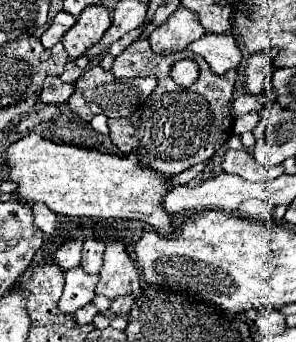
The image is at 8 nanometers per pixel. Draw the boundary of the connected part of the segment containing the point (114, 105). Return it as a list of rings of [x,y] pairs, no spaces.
[[[92,65],[84,75],[78,77],[74,83],[74,93],[68,99],[68,107],[74,115],[78,115],[82,121],[90,121],[94,115],[104,113],[106,117],[128,117],[156,87],[156,79],[116,79],[110,71],[104,71],[100,65]]]

